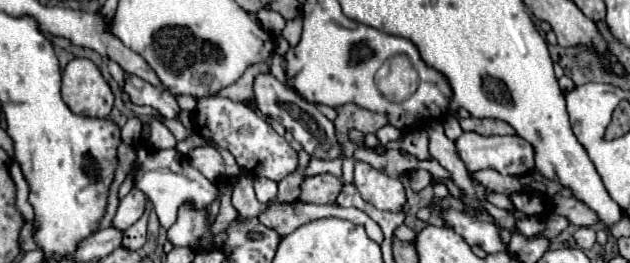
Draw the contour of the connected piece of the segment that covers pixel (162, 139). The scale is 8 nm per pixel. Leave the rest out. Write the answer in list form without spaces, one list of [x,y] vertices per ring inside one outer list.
[[[151,119],[149,143],[151,143],[155,149],[171,149],[171,147],[175,147],[177,141],[175,141],[173,133],[171,133],[163,123],[159,123],[157,119]]]

